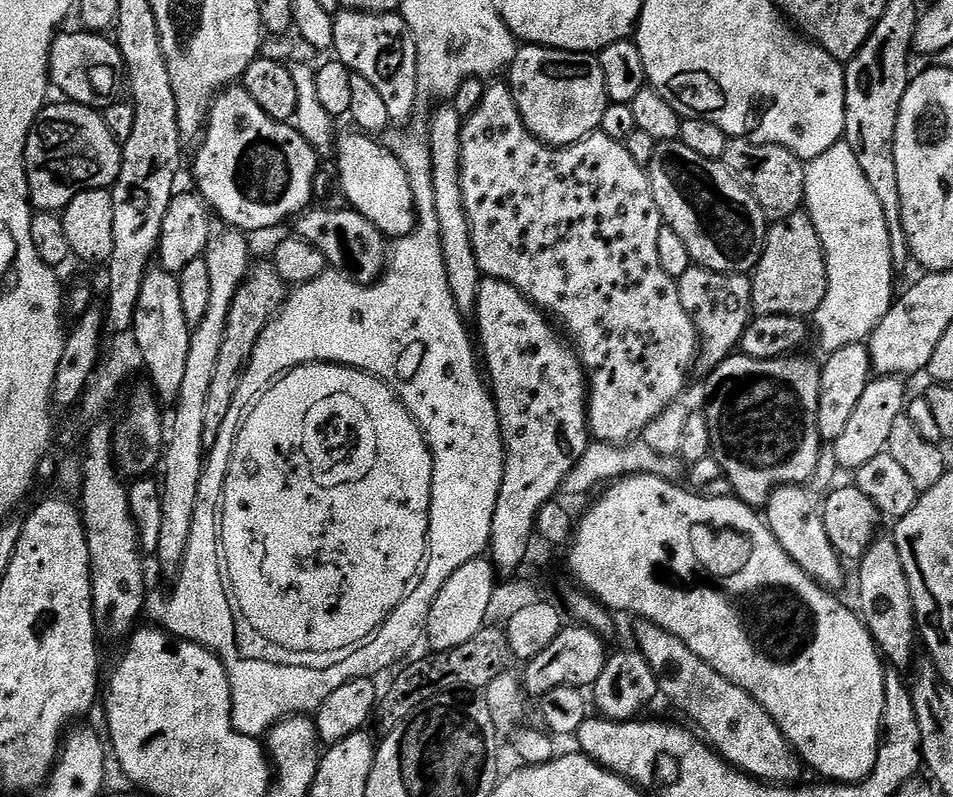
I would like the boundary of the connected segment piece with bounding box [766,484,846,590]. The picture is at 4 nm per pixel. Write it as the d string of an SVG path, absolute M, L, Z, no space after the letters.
M799 484L775 488L766 505L766 523L774 538L778 538L778 546L782 546L782 550L786 550L792 561L802 566L802 570L806 570L806 574L810 574L814 582L829 590L840 590L844 584L846 564L840 559L834 546L830 546L821 505L808 490Z

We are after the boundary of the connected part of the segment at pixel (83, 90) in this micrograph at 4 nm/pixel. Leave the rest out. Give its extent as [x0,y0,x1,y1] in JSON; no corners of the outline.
[48,31,126,110]

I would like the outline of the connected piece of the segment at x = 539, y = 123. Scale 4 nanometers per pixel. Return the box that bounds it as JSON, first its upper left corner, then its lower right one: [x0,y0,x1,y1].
[506,44,610,148]

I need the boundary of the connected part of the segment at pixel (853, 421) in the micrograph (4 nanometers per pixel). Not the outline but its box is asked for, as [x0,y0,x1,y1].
[834,375,906,474]

